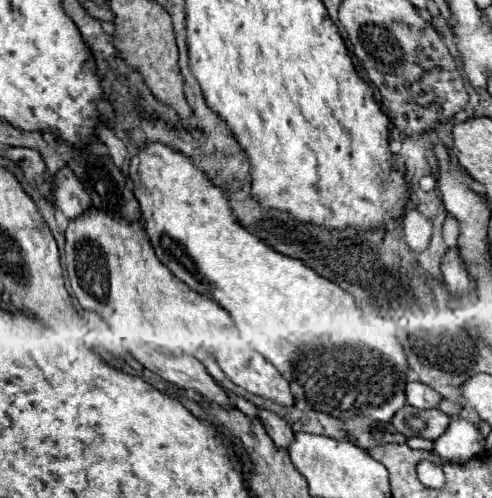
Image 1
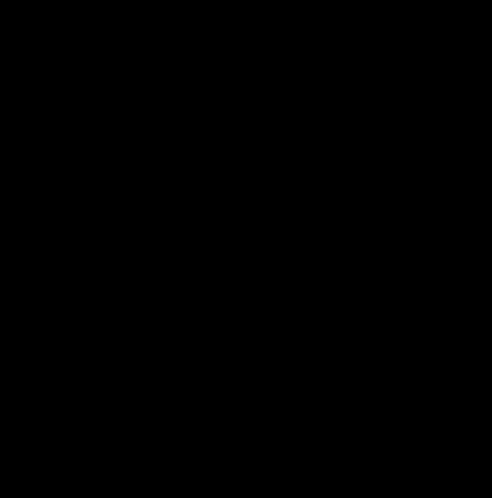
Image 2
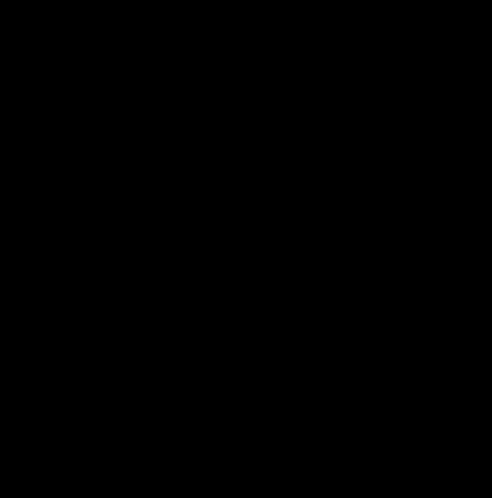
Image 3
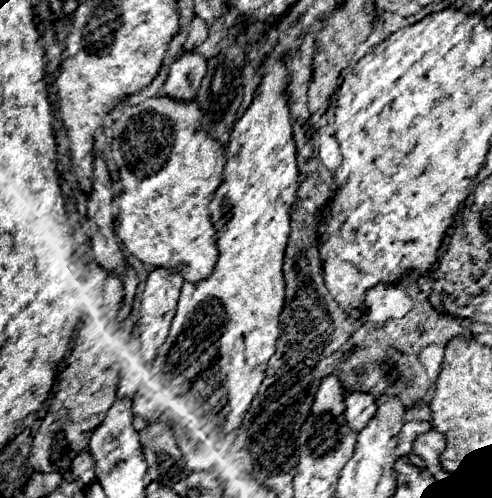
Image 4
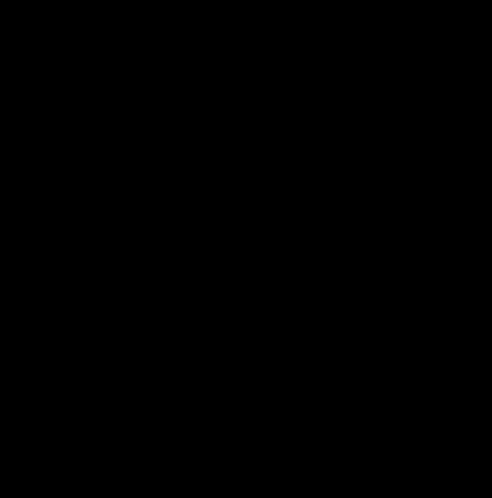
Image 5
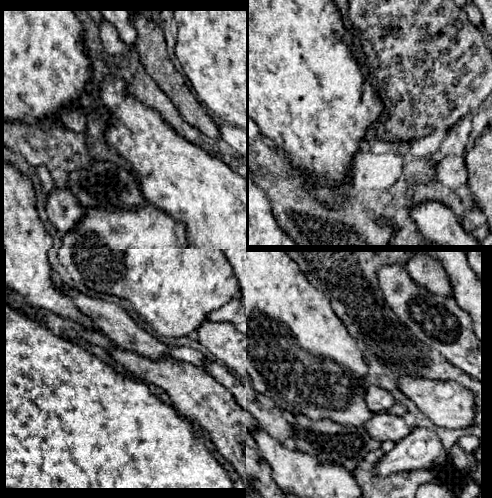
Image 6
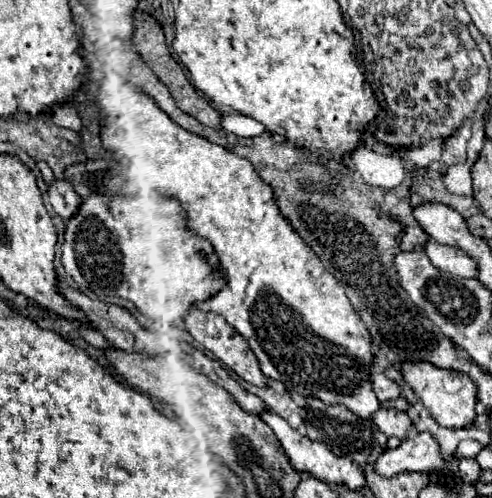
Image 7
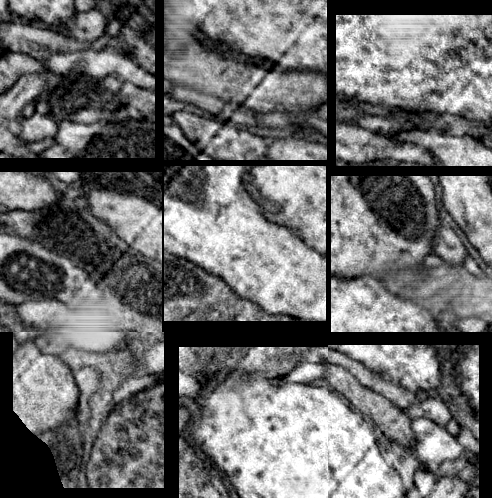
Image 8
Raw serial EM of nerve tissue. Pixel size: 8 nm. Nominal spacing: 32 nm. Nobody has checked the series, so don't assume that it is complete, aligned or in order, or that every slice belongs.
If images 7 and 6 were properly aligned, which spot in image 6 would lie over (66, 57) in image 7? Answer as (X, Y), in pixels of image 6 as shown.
(68, 50)

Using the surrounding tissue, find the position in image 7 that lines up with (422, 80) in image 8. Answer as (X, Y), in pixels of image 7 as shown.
(32, 357)

